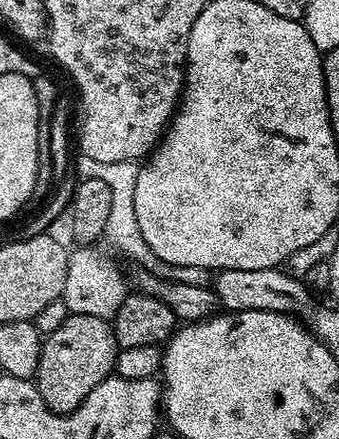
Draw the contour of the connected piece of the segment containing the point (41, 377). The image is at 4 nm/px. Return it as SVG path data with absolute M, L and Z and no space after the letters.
M69 313L58 331L44 337L34 378L36 389L55 413L73 413L86 399L86 395L98 387L98 383L113 376L117 352L116 336L105 318Z

